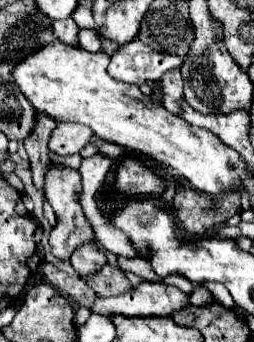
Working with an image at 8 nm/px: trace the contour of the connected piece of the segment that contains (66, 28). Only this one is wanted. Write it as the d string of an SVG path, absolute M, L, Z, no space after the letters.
M64 19L64 21L54 21L52 23L56 37L66 43L66 45L76 45L76 33L80 31L80 27L72 21L72 19Z

